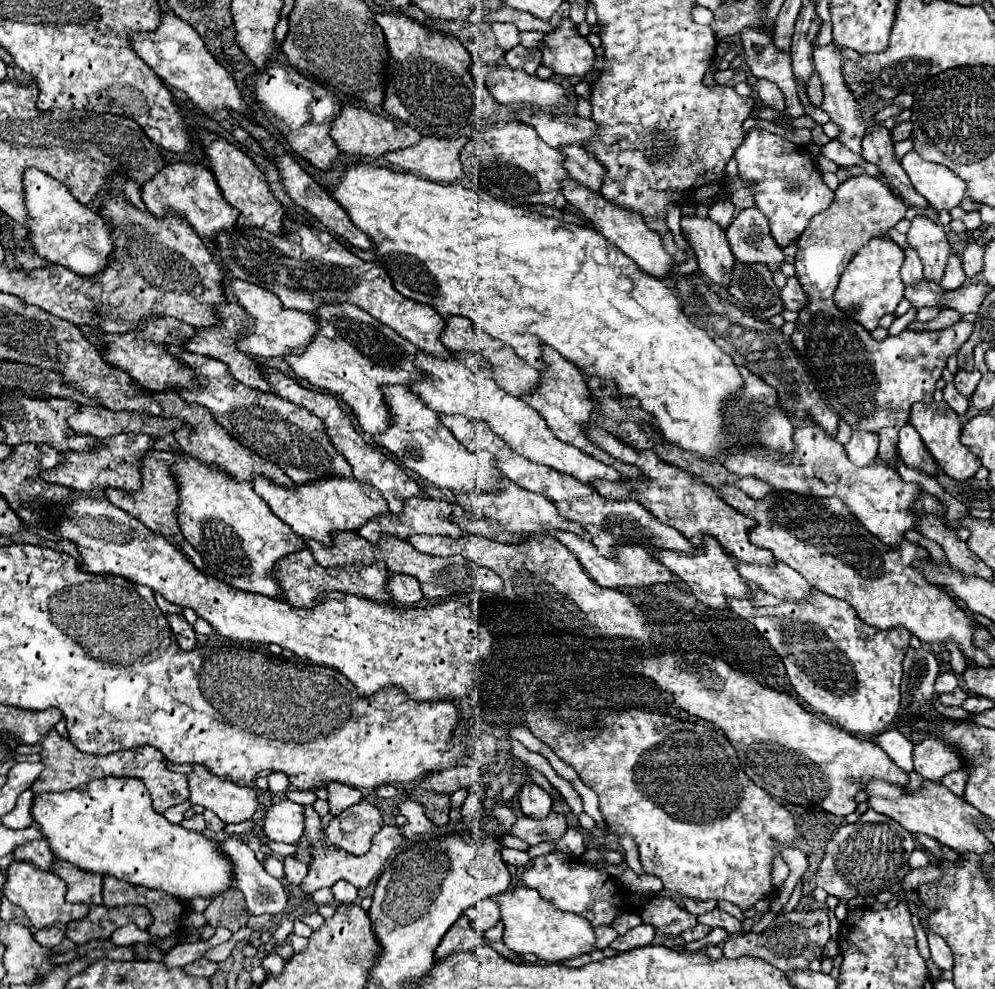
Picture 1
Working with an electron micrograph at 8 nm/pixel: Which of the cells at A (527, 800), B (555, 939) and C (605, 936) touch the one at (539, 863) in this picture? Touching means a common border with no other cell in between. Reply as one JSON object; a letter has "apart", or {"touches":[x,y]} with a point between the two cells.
{"A":"apart","B":{"touches":[557,907]},"C":{"touches":[602,924]}}

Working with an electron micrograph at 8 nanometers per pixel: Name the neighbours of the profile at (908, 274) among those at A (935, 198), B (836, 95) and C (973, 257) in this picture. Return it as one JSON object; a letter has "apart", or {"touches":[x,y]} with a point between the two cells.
{"A":"apart","B":"apart","C":"apart"}

